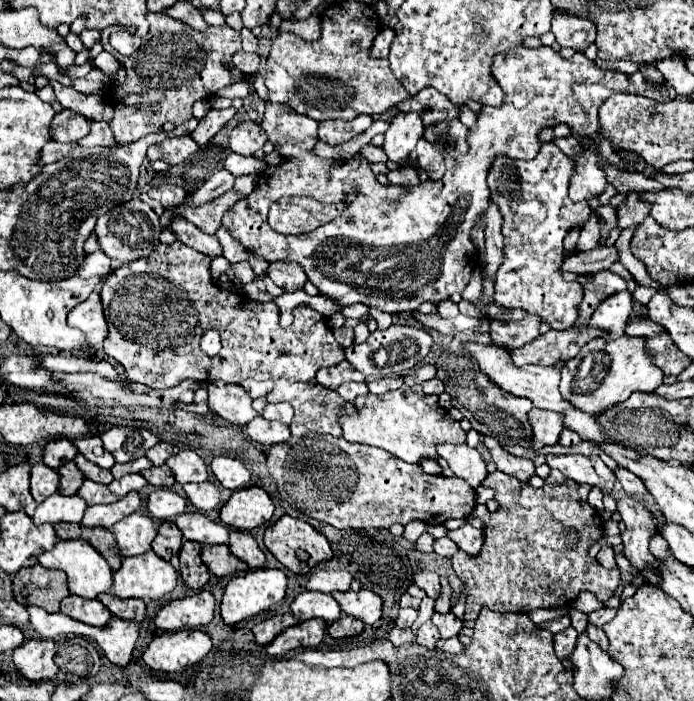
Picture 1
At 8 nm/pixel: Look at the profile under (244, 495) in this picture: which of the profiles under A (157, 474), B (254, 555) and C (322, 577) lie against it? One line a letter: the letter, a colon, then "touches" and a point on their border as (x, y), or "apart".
A: apart
B: touches (242, 529)
C: apart

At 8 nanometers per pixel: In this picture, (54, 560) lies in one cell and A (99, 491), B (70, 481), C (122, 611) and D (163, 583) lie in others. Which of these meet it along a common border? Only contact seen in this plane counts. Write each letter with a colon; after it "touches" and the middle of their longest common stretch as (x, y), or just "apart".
A: apart
B: apart
C: touches (103, 592)
D: touches (112, 581)

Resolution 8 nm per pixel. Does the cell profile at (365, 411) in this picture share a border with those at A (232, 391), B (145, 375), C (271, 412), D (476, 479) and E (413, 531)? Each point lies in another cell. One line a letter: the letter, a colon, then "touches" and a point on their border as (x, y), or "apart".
A: apart
B: touches (347, 414)
C: apart
D: touches (447, 442)
E: apart

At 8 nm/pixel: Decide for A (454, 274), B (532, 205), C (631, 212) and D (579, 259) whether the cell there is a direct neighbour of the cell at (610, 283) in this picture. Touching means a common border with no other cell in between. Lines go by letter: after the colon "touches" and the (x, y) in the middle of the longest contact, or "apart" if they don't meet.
A: apart
B: touches (581, 304)
C: apart
D: touches (597, 271)

